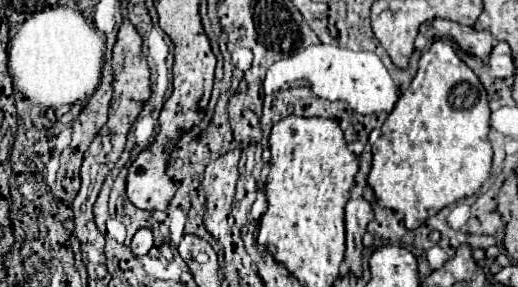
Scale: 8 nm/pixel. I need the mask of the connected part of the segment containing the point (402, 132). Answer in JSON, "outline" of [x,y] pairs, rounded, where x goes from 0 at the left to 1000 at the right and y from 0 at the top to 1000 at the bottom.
{"outline":[[[844,136],[826,167],[826,181],[815,188],[807,216],[807,251],[772,341],[780,341],[780,362],[764,362],[764,376],[753,390],[757,404],[737,439],[730,488],[718,502],[726,544],[710,613],[710,648],[722,662],[730,718],[772,739],[780,753],[784,794],[799,801],[822,760],[849,739],[857,718],[919,676],[927,648],[942,627],[950,585],[950,509],[942,488],[946,376],[938,314],[927,293],[923,265],[880,195],[876,167],[853,136]]]}

